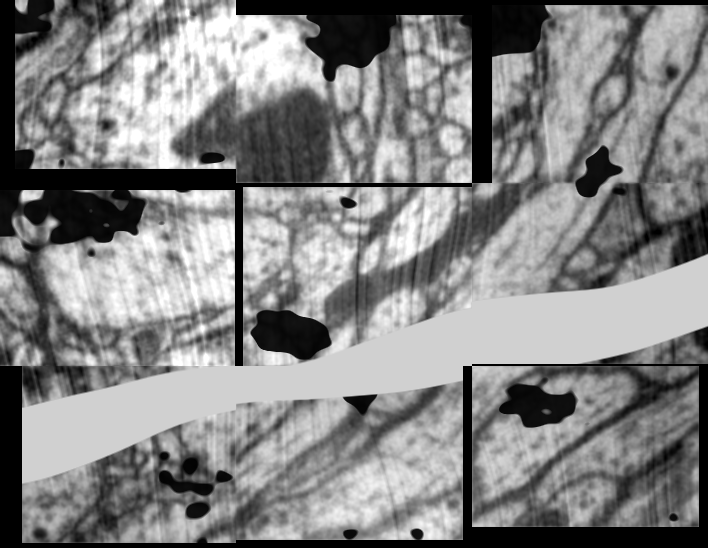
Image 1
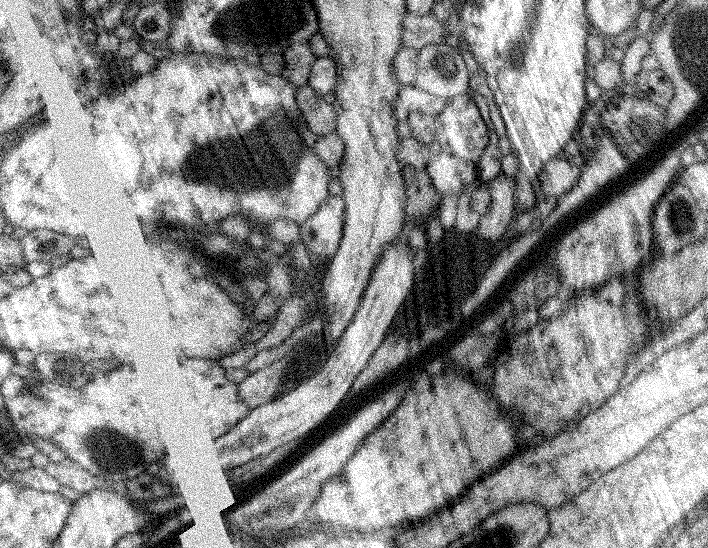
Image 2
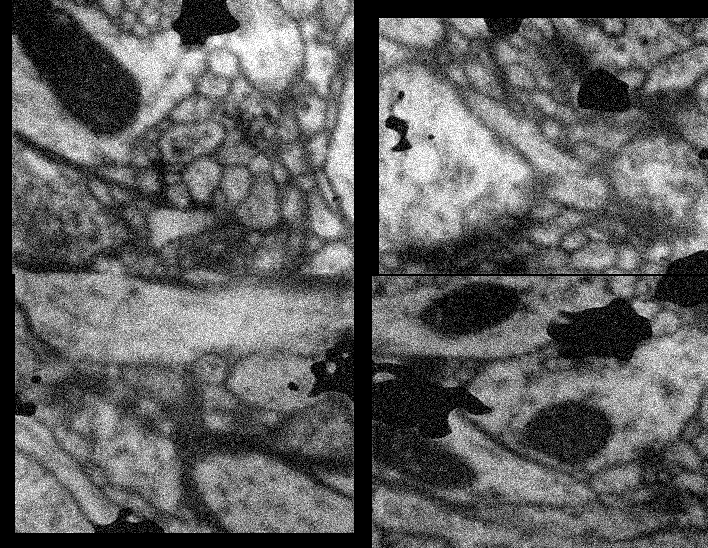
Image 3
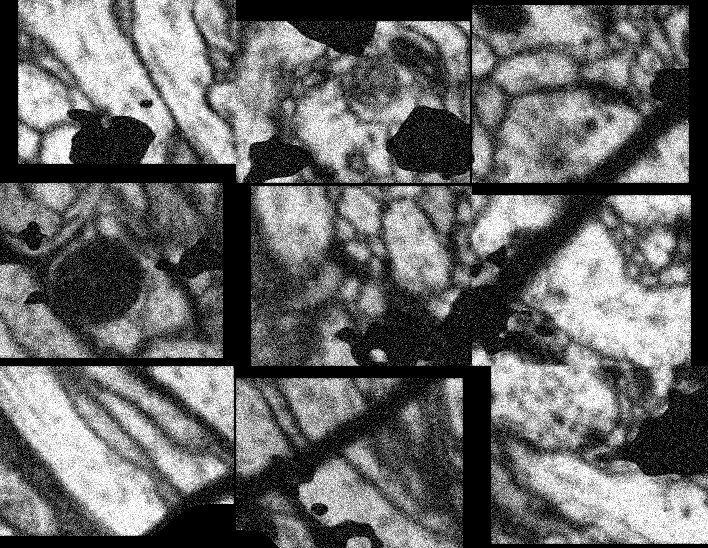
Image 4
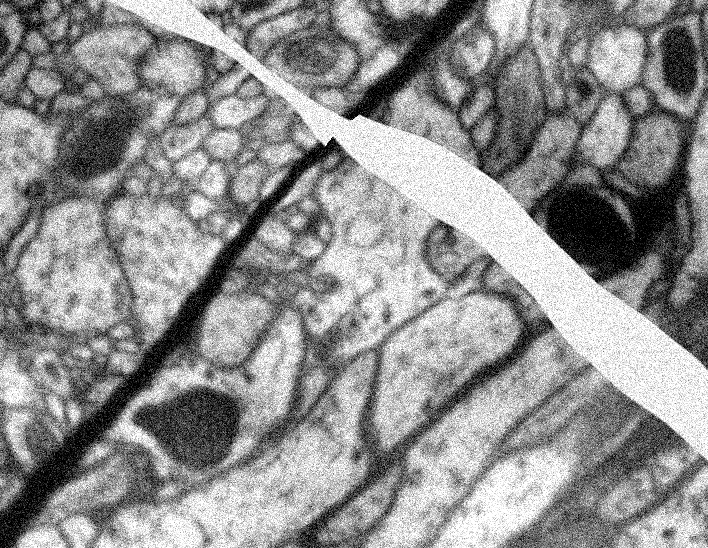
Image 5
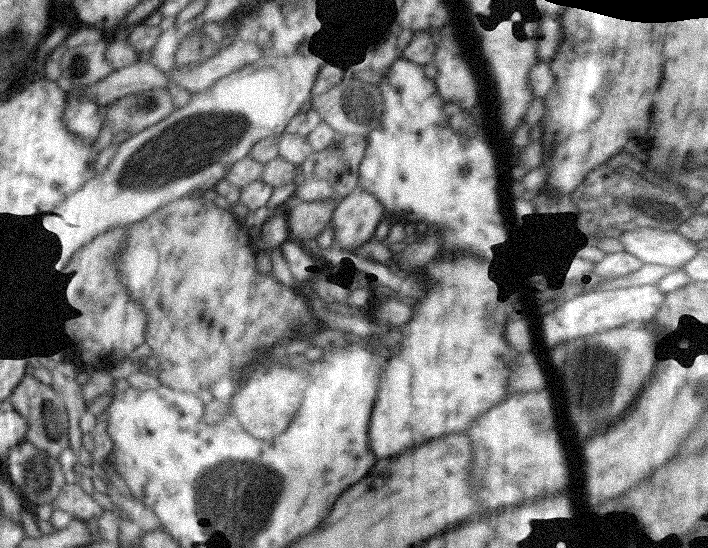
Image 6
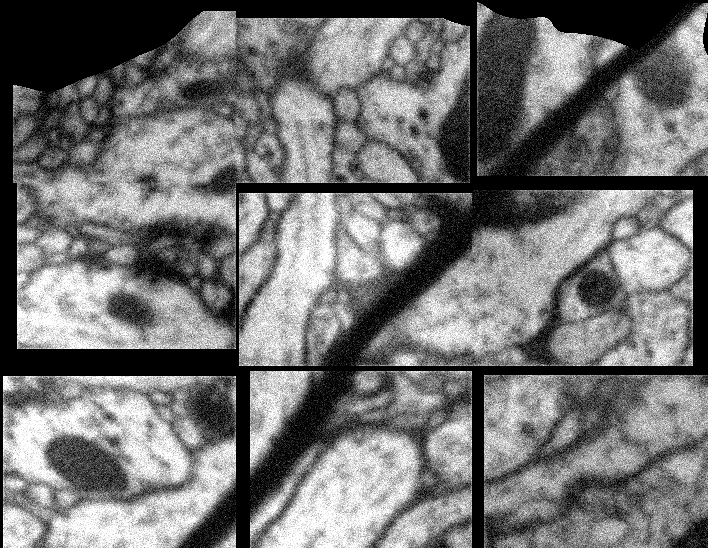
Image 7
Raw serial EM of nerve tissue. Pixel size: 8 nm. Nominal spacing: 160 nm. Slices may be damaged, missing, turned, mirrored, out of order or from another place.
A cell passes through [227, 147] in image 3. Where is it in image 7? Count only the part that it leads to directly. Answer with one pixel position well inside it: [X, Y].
[346, 174]

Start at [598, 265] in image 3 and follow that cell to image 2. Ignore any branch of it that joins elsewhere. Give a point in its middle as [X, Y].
[4, 251]

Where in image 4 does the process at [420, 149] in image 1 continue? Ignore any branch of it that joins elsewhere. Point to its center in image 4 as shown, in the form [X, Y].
[437, 204]

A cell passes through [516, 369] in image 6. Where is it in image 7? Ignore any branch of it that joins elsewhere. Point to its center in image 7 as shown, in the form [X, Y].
[650, 263]

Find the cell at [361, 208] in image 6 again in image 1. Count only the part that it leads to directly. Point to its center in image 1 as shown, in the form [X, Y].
[419, 224]

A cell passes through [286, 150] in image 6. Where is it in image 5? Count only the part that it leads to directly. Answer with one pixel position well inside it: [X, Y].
[230, 112]

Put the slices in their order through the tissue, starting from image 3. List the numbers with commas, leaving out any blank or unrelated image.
3, 7, 2, 1, 4, 5, 6

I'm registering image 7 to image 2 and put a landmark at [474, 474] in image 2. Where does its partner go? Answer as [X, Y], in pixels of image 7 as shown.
[403, 502]

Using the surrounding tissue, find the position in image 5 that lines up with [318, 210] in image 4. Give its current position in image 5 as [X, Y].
[353, 192]

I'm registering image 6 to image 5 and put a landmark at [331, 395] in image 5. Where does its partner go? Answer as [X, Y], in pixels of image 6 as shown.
[399, 459]

